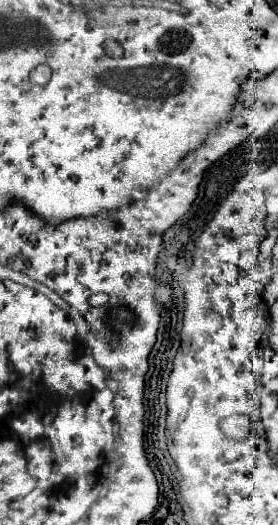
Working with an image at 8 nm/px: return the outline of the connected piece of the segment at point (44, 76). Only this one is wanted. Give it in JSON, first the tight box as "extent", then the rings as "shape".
{"extent":[28,64,52,86],"shape":[[[38,64],[36,68],[32,68],[33,77],[29,77],[28,82],[32,84],[38,84],[38,86],[46,86],[50,80],[52,80],[52,68],[48,64]]]}

